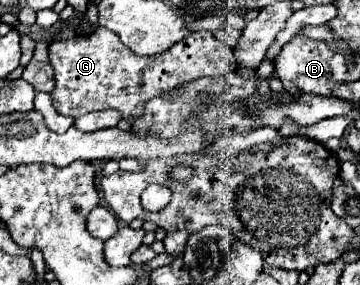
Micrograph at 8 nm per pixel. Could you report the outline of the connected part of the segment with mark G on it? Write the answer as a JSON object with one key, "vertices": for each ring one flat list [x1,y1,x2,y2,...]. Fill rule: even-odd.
{"vertices":[[97,28,93,34,89,36,75,36,69,40,59,40,59,42,51,42,49,44,49,62,55,70,55,88,51,92,51,100,53,106,59,114,63,116,71,116,71,118,79,118,83,114,89,114,91,110,119,110,123,114,125,120,137,120,143,114,145,104,155,98,161,92,173,90,179,84,203,78,203,76,217,76,217,74,233,74,237,70,235,58,233,58,233,50,217,40,211,32,195,32,189,34,185,40,177,42,177,46,171,46,165,54,157,54,157,56,137,56,133,54,119,38,117,34,113,34,111,30,105,28]]}

